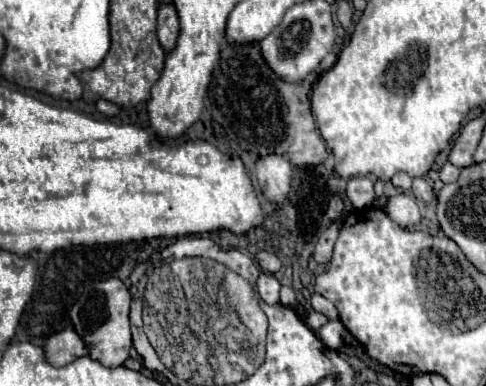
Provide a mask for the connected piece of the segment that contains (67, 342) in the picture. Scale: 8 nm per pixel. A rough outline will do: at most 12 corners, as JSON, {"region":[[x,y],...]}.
{"region":[[72,327],[44,343],[46,359],[62,367],[82,355],[88,345]]}

